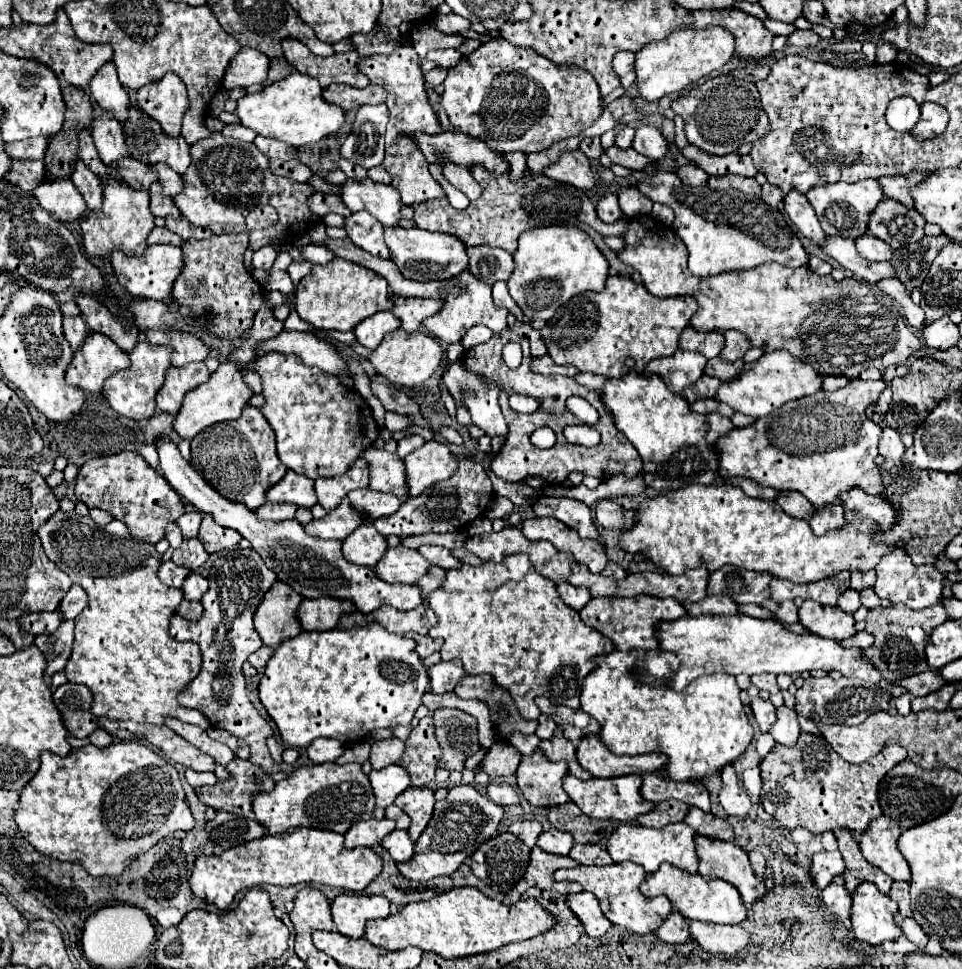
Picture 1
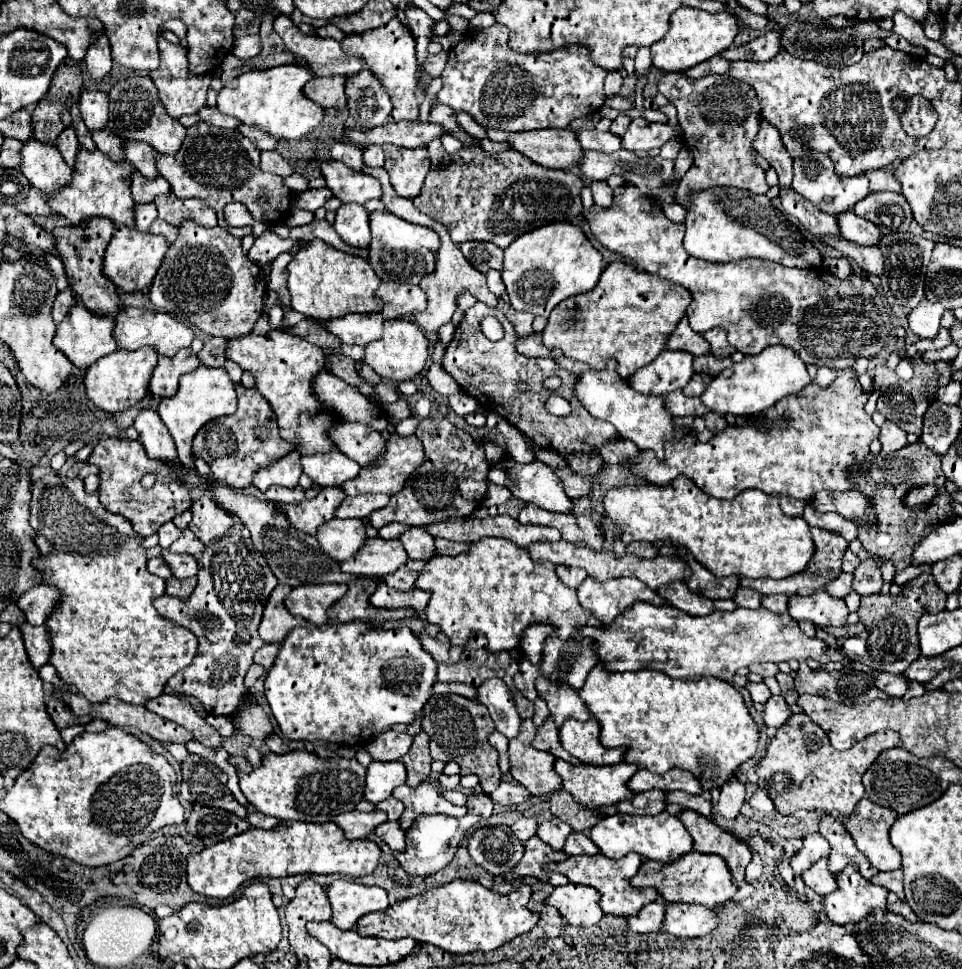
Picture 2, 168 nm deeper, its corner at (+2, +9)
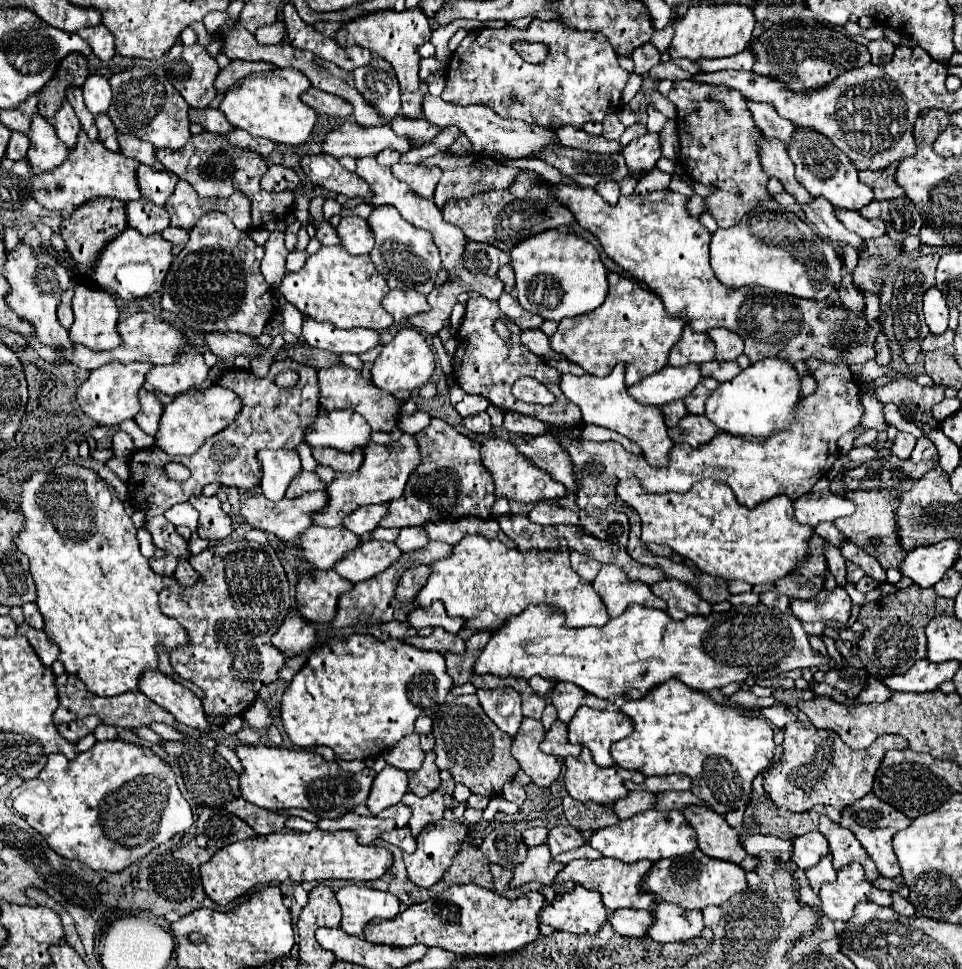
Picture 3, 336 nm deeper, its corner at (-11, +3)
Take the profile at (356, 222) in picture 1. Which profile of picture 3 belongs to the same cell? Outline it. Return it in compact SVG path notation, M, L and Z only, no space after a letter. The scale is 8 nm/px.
M359 216L341 218L335 230L341 246L349 254L369 254L369 250L373 248L373 234L369 234L369 224Z

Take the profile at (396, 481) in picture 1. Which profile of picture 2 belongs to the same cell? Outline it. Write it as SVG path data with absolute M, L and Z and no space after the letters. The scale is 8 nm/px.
M344 420L344 424L340 424L340 428L332 432L332 436L336 436L340 452L356 460L360 466L376 466L386 454L386 440L382 438L382 434L360 422Z

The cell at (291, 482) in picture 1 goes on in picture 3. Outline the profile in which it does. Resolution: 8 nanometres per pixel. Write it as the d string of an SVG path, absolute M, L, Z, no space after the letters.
M263 450L259 454L263 478L261 478L261 494L269 500L281 500L289 482L301 470L301 460L295 450Z

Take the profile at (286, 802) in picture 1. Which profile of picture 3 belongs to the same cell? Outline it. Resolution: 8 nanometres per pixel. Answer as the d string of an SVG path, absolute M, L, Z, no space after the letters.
M243 744L237 746L235 752L243 766L243 772L239 774L241 796L251 804L269 810L305 808L321 818L339 818L353 806L367 802L371 782L375 780L375 772L369 768L359 774L347 774L335 762L327 762L323 756L309 750L295 752L281 746L273 748L265 744Z

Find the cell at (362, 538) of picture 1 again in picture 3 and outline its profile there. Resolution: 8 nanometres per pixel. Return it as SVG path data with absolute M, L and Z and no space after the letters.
M309 526L309 530L301 532L299 540L295 542L295 546L301 550L301 558L319 570L333 568L335 562L339 562L339 558L343 558L357 544L359 536L351 534L345 526Z

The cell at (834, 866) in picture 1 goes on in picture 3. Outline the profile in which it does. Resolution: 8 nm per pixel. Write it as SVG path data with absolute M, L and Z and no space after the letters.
M807 832L803 836L793 838L793 850L791 850L791 860L799 868L809 868L819 862L821 856L829 852L829 846L825 842L825 836L821 832Z

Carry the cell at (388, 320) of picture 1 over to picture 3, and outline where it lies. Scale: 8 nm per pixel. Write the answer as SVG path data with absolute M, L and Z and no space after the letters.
M309 316L303 318L301 334L309 346L323 348L333 354L341 354L341 352L361 354L379 344L379 334L375 330L367 330L367 328L339 330L331 322L317 322L315 318Z

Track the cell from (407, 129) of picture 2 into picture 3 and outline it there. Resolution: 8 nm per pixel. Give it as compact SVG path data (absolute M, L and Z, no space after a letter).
M349 122L331 130L323 140L323 154L329 154L337 160L343 156L351 156L351 158L375 156L385 148L403 154L413 146L409 144L407 138L397 138L397 134L393 134L393 130L389 130L387 126L361 128Z

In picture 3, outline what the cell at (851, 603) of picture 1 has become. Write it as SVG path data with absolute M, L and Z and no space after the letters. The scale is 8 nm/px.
M829 544L829 550L825 550L825 560L829 566L829 572L835 576L839 586L845 586L845 558L839 548Z

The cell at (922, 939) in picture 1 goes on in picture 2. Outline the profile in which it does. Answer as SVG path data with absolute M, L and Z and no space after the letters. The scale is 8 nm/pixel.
M890 892L890 894L888 894L888 910L890 910L890 912L894 912L894 914L904 916L904 918L906 918L906 920L910 920L910 922L918 922L918 916L912 912L912 908L910 908L906 902L898 900L898 896L896 896L894 892Z

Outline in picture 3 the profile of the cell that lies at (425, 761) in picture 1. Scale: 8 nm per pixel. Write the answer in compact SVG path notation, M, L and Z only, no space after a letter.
M427 752L423 766L409 776L409 790L417 796L427 796L441 786L439 768L435 766L435 754Z

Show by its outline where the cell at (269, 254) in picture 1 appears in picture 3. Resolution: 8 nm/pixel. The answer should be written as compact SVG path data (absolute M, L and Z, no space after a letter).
M273 230L263 248L265 248L265 258L261 262L261 272L271 288L279 288L285 276L285 258L289 254L285 248L285 234Z

